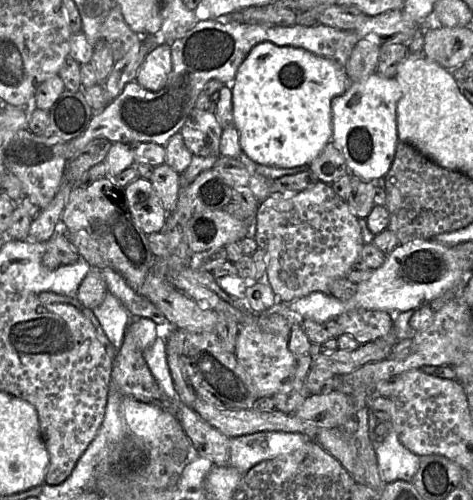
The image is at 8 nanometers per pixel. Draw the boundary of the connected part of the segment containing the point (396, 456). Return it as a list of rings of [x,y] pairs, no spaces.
[[[391,421],[387,437],[381,445],[374,446],[374,450],[380,477],[386,484],[397,480],[412,482],[420,466],[420,457],[400,442]]]

